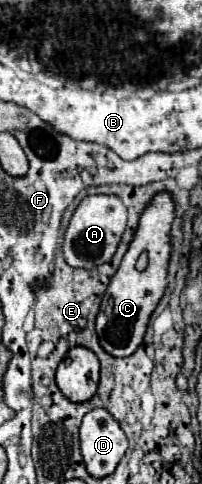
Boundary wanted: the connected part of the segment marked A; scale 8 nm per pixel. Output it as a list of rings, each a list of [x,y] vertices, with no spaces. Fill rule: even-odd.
[[[114,195],[84,197],[80,205],[76,207],[70,219],[70,225],[66,229],[66,235],[64,235],[62,253],[64,253],[66,263],[76,269],[90,269],[90,267],[108,263],[118,249],[124,229],[126,229],[126,207],[118,197]]]

